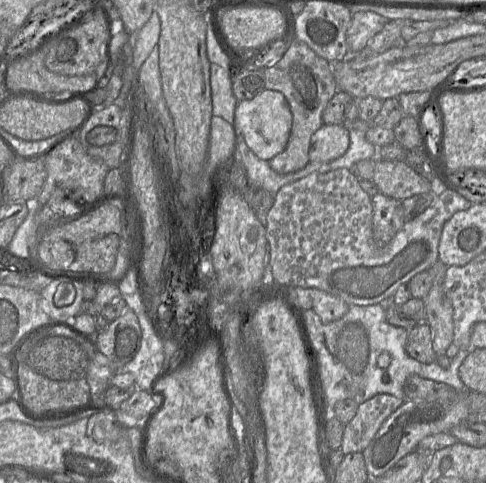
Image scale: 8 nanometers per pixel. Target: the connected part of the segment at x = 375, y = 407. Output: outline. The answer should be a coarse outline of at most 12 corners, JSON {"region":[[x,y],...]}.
{"region":[[377,394],[359,404],[344,427],[340,450],[362,453],[405,401]]}

